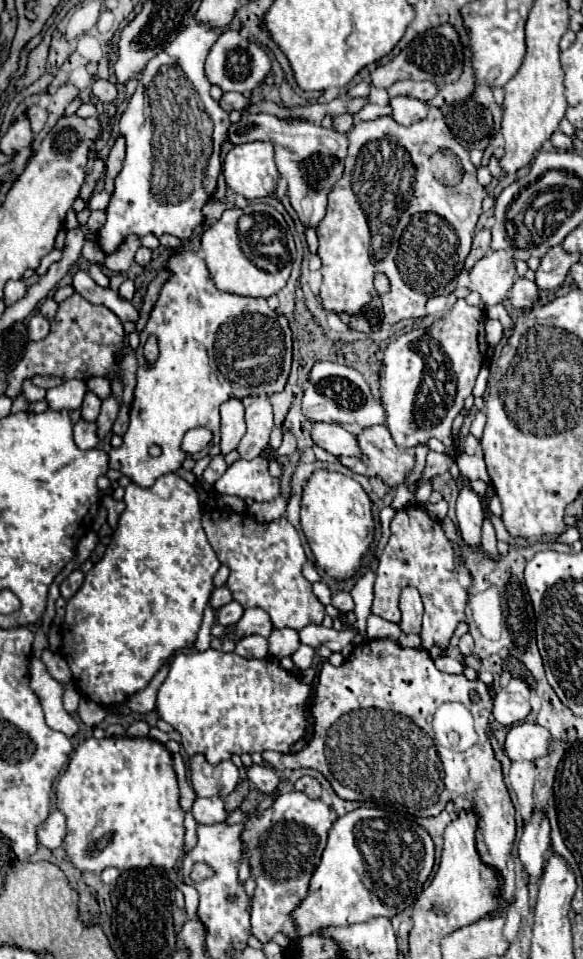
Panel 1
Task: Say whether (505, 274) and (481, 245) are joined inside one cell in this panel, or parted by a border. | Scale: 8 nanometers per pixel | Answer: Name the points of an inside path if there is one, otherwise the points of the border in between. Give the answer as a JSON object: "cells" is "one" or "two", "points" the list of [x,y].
{"cells":"two","points":[[469,271],[473,268],[473,265],[475,265],[475,263],[479,261],[479,259],[482,259],[487,253],[489,253],[489,251],[492,250]]}

